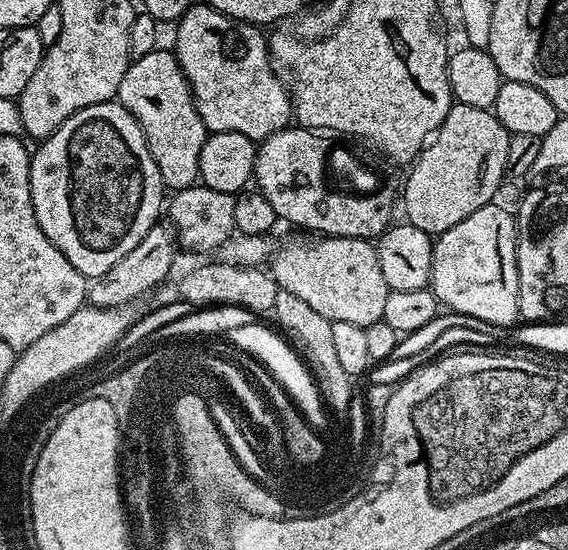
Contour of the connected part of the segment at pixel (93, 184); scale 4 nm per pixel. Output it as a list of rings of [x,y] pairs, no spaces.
[[[111,100],[92,104],[88,108],[80,108],[80,112],[76,112],[71,118],[64,120],[64,124],[60,124],[58,131],[50,138],[45,139],[39,146],[42,147],[38,151],[36,149],[33,151],[30,160],[30,191],[32,192],[36,220],[40,224],[40,228],[44,228],[44,236],[48,236],[48,240],[52,240],[52,244],[56,244],[56,248],[60,248],[60,252],[64,252],[64,256],[68,256],[68,264],[72,264],[72,268],[76,268],[88,280],[101,278],[104,272],[108,272],[108,268],[112,268],[112,264],[124,260],[124,256],[128,256],[128,252],[132,252],[132,248],[136,248],[136,244],[140,244],[140,240],[144,240],[144,236],[159,221],[158,213],[161,210],[163,213],[164,210],[162,177],[148,152],[144,132],[138,121],[117,100]]]

